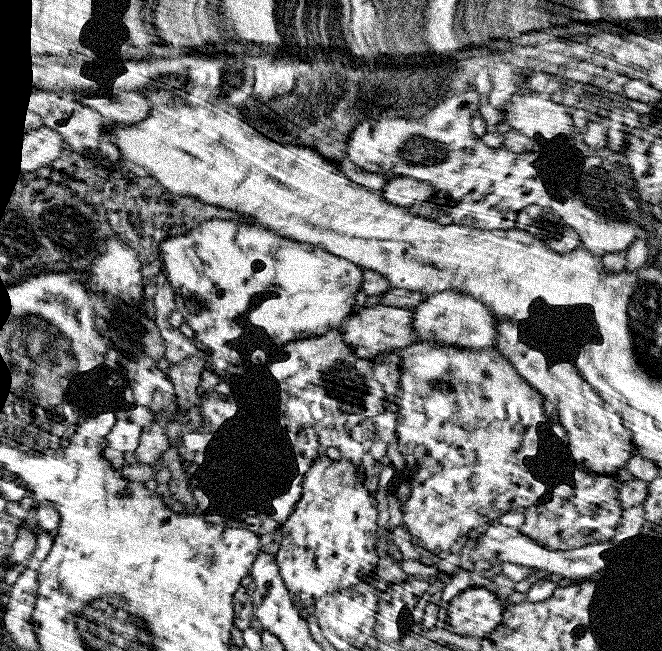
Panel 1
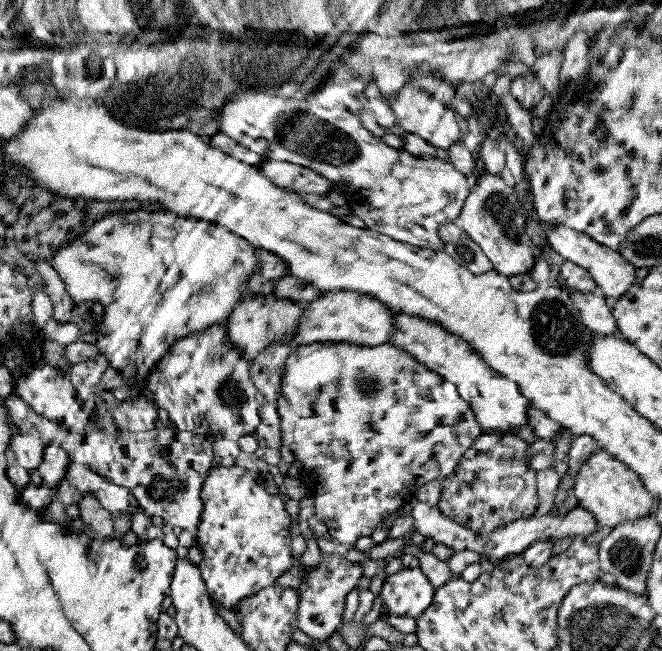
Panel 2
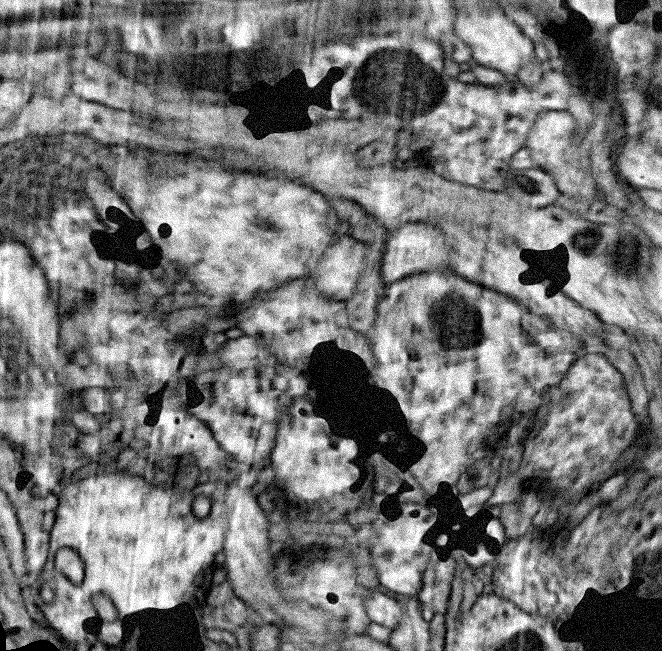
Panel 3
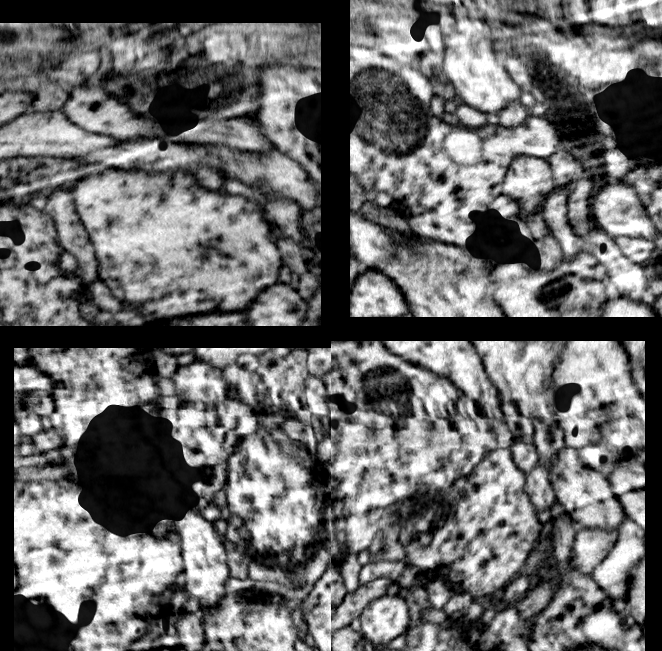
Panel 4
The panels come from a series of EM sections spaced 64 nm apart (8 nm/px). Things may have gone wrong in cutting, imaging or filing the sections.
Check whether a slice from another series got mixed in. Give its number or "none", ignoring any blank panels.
none

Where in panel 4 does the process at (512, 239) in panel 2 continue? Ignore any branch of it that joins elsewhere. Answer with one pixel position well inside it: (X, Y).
(527, 181)

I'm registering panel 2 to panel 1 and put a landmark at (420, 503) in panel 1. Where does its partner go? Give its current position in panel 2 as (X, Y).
(331, 499)

